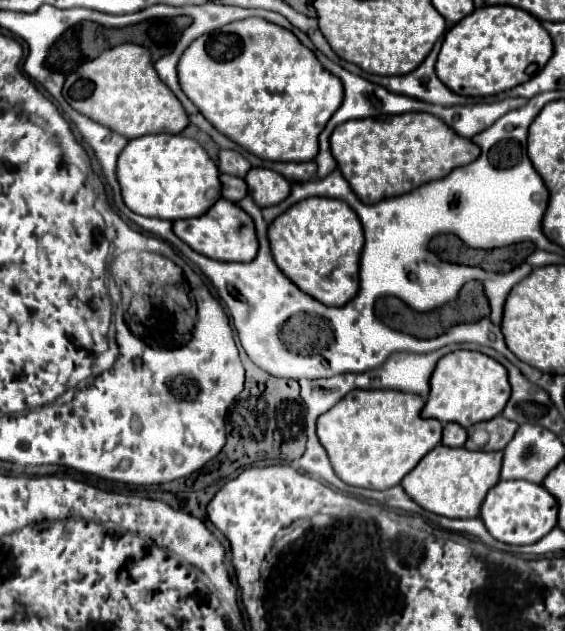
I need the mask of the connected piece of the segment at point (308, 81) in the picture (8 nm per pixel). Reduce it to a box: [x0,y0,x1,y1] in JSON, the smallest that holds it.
[178,19,344,161]

